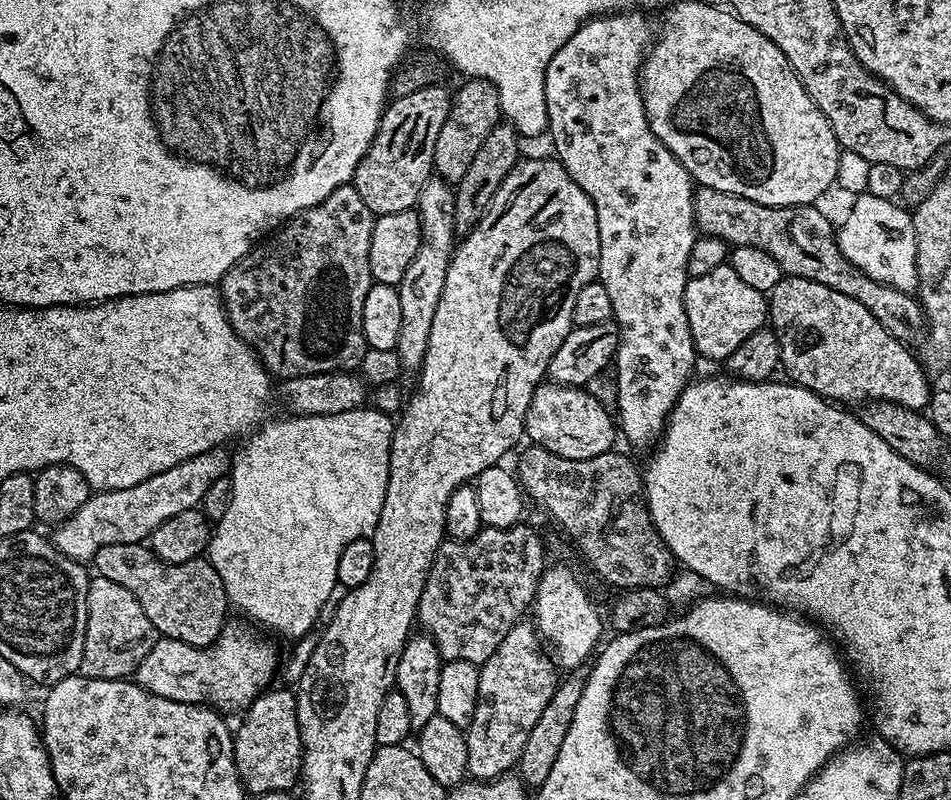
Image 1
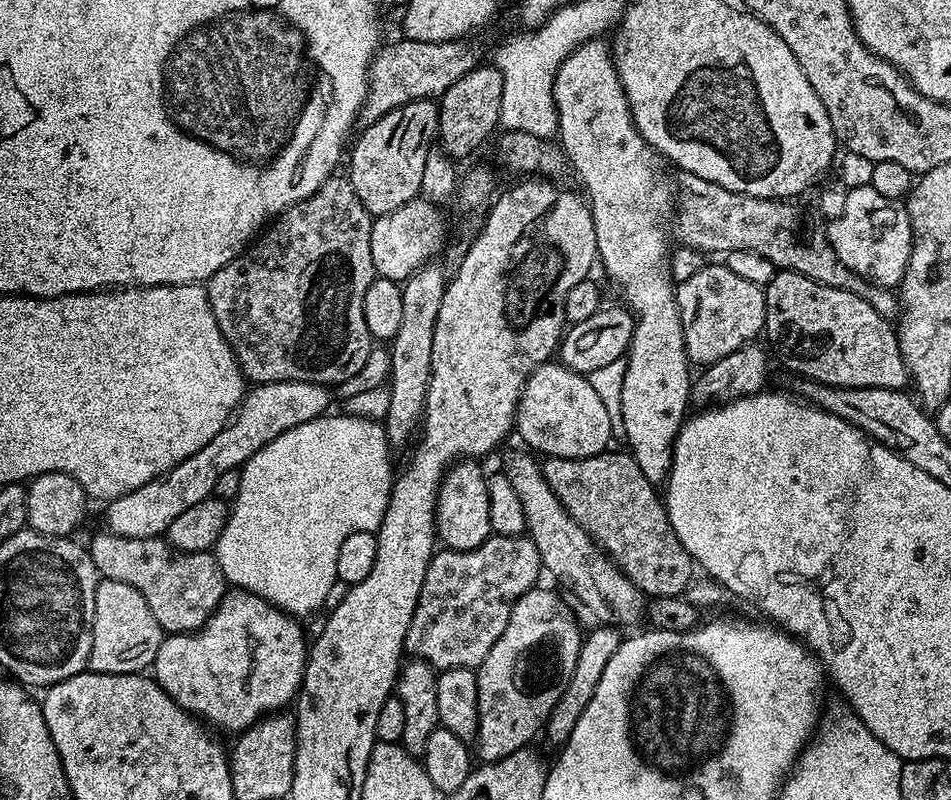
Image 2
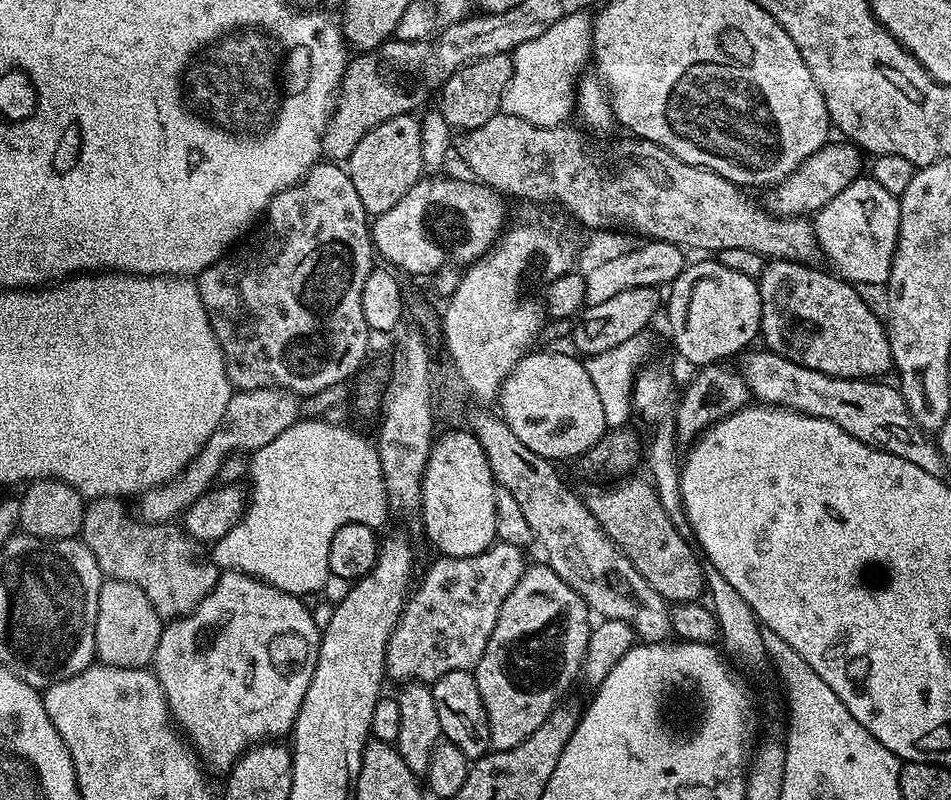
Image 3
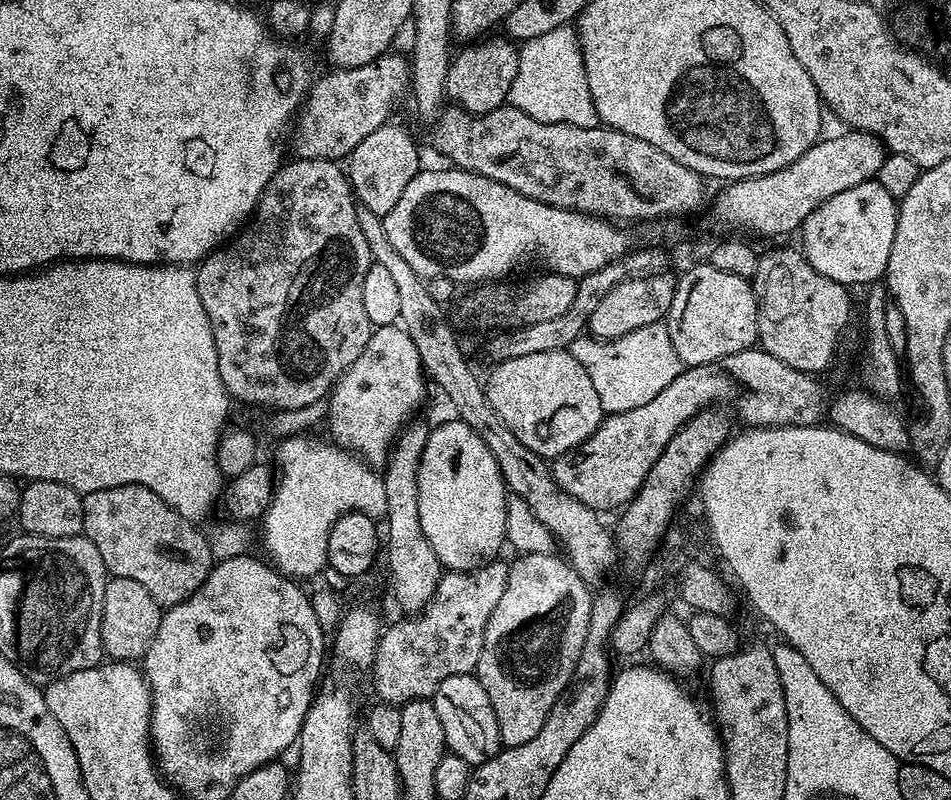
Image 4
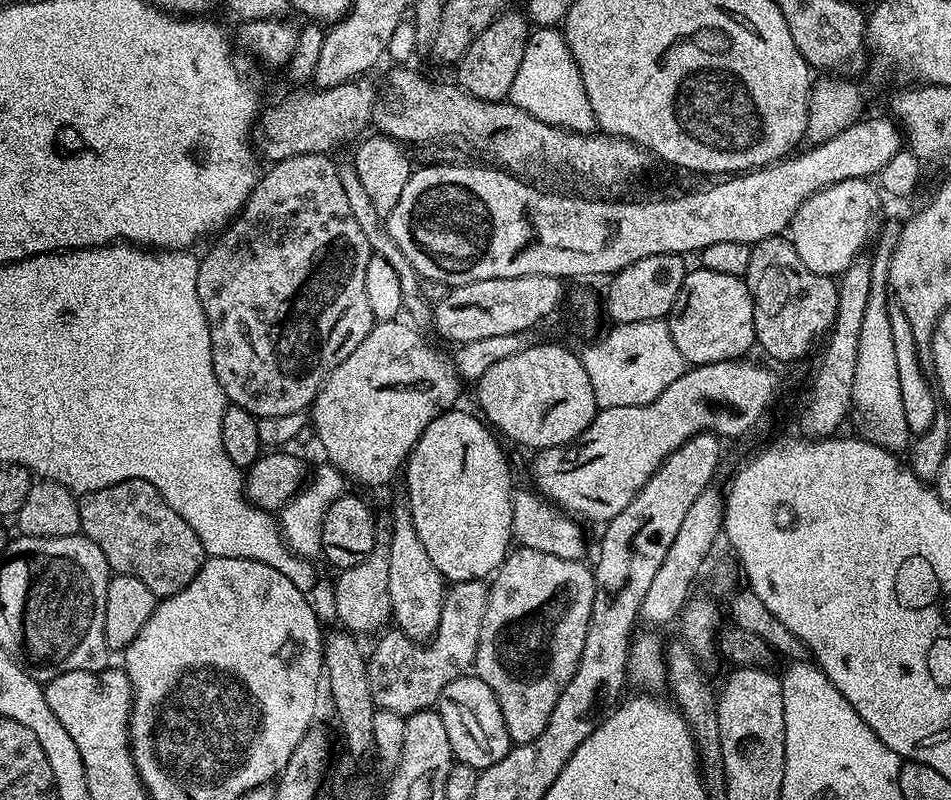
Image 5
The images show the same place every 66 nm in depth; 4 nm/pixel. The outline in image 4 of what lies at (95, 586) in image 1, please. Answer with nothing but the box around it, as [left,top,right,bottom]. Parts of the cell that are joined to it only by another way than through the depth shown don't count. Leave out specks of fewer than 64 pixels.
[102,576,162,662]

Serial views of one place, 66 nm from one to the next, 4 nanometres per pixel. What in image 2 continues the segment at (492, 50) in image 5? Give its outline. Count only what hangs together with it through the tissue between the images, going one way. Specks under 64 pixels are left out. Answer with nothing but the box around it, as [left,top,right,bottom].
[438,63,504,162]

